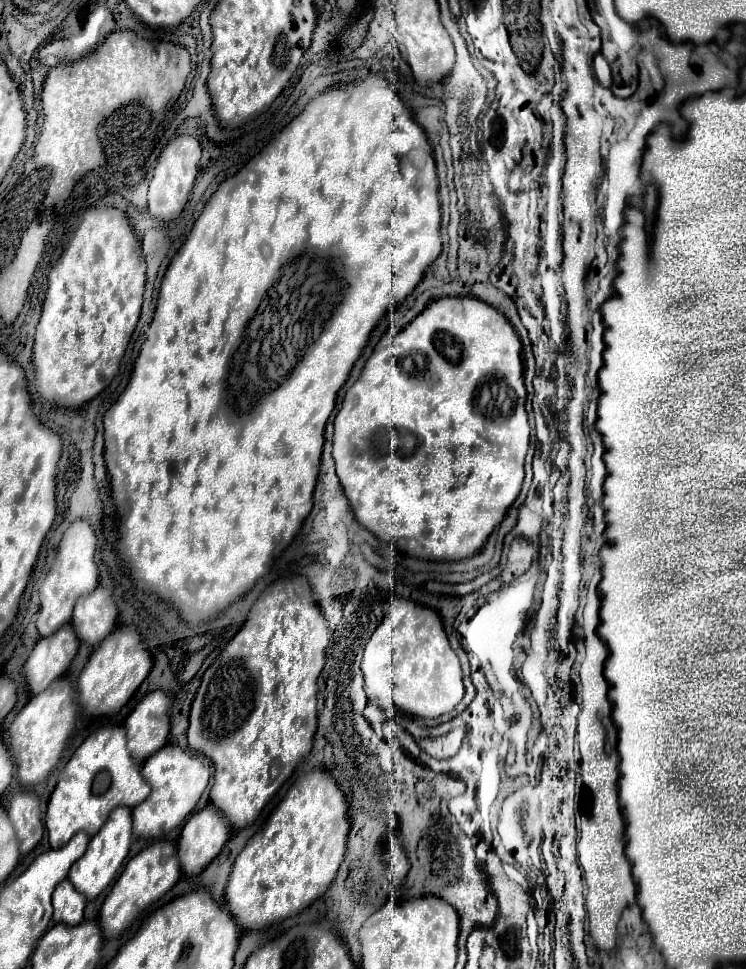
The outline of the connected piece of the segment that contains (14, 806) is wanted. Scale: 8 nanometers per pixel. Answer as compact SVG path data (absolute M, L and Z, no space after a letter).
M32 793L14 795L8 807L8 817L16 829L16 837L20 841L20 853L26 855L30 849L38 845L38 841L44 835L40 799Z

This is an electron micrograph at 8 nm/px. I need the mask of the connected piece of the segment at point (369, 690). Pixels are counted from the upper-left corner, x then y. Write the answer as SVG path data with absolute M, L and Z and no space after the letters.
M393 596L388 615L372 633L362 659L364 689L370 701L390 701L404 713L416 717L440 717L452 711L464 697L462 669L450 649L440 615L424 605Z

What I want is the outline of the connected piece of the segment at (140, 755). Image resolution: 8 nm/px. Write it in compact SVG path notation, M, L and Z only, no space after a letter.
M162 691L148 693L126 719L128 745L136 761L146 761L166 745L170 733L170 699Z

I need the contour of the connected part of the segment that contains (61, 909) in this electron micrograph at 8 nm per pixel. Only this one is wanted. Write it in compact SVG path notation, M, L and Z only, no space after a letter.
M64 879L52 895L52 905L54 905L54 921L74 927L84 917L86 899L72 887L68 879Z

